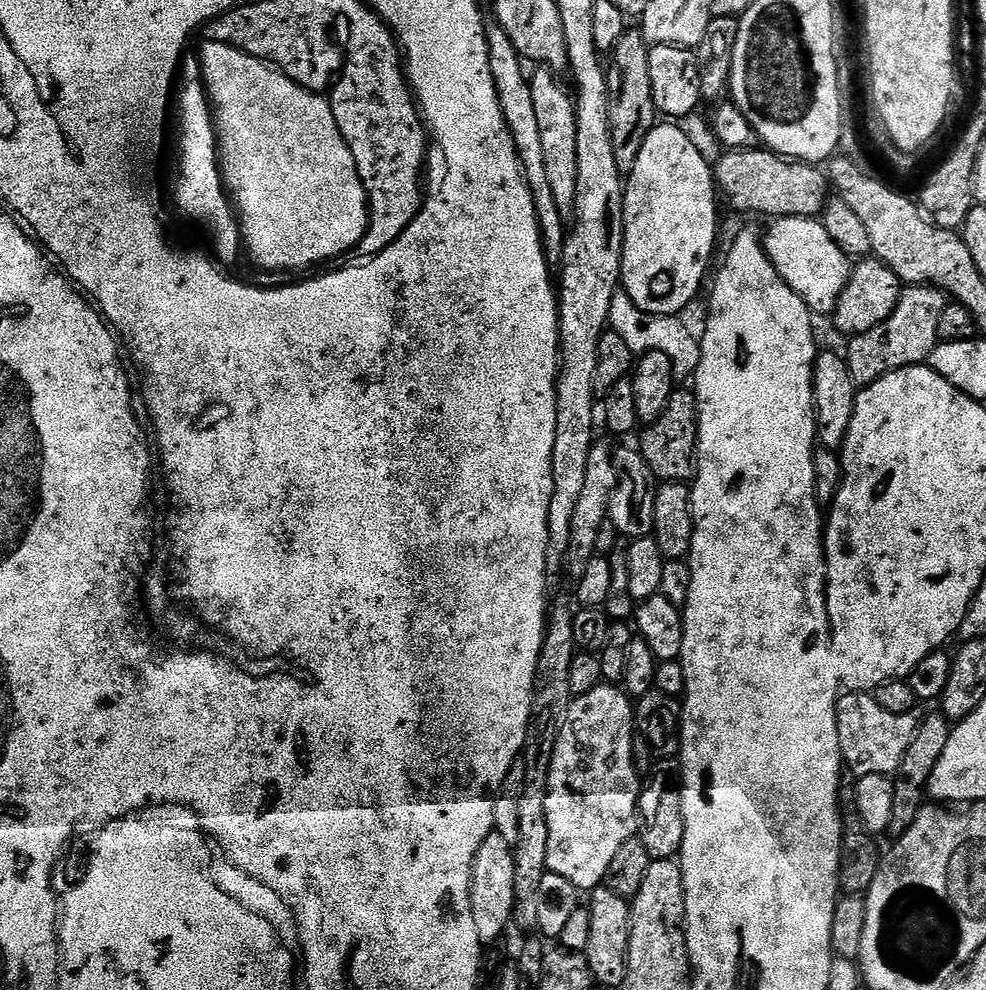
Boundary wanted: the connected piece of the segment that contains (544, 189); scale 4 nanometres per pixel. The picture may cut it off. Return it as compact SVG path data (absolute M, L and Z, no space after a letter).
M492 22L486 28L488 34L488 57L490 58L490 74L494 78L494 86L498 94L498 102L502 110L502 118L506 118L506 126L514 138L516 153L524 173L524 182L534 198L534 210L540 223L540 239L544 241L544 254L549 265L559 265L564 256L565 213L558 210L558 202L554 202L554 194L550 191L550 181L546 179L546 161L542 155L542 137L538 127L538 117L534 115L534 98L530 98L530 80L524 76L522 57L519 50L510 42L506 30Z

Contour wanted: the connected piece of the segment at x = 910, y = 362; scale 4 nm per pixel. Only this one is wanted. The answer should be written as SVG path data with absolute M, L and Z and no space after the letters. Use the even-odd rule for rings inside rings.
M905 287L900 293L894 314L890 314L884 324L874 326L874 330L866 330L866 334L858 334L847 341L846 359L856 385L873 384L894 370L913 368L916 364L927 362L938 343L938 318L942 318L942 310L949 302L949 297L938 288Z

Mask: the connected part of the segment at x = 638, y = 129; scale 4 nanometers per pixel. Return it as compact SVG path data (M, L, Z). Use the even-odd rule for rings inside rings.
M625 31L625 34L616 48L610 54L610 60L606 68L608 77L608 121L610 122L610 134L612 135L612 145L614 146L614 162L618 166L621 174L631 172L632 167L638 162L638 154L642 150L643 143L650 134L650 130L658 123L658 113L654 106L654 94L650 90L650 54L649 43L644 38L643 31Z

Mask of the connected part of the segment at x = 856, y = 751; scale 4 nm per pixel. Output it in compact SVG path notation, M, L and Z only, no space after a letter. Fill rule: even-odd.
M845 691L836 701L836 721L838 722L838 742L843 767L850 769L858 778L870 774L891 777L902 766L902 758L906 750L910 750L910 742L914 742L914 734L921 717L916 712L890 714L890 710L882 710L882 706L878 706L875 695Z

